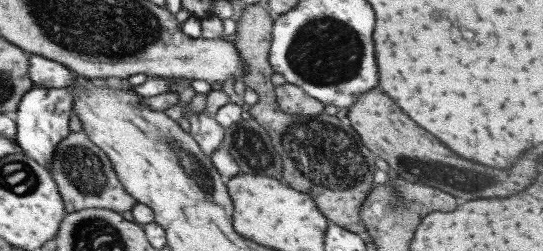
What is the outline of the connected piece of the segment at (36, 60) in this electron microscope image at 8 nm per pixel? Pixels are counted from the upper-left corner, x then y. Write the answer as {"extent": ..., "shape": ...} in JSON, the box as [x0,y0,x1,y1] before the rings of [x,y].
{"extent":[29,54,77,89],"shape":[[[29,54],[30,80],[46,89],[65,88],[74,84],[77,75],[63,64],[40,55]]]}

